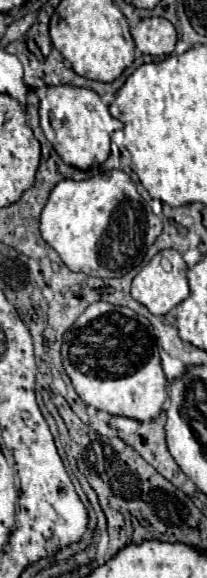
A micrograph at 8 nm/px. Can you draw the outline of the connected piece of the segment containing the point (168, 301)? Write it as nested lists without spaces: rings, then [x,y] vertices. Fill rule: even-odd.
[[[164,249],[152,257],[148,265],[144,265],[134,281],[132,281],[132,297],[148,307],[152,315],[166,315],[172,307],[188,297],[188,277],[186,277],[186,263],[182,255],[174,249]]]

